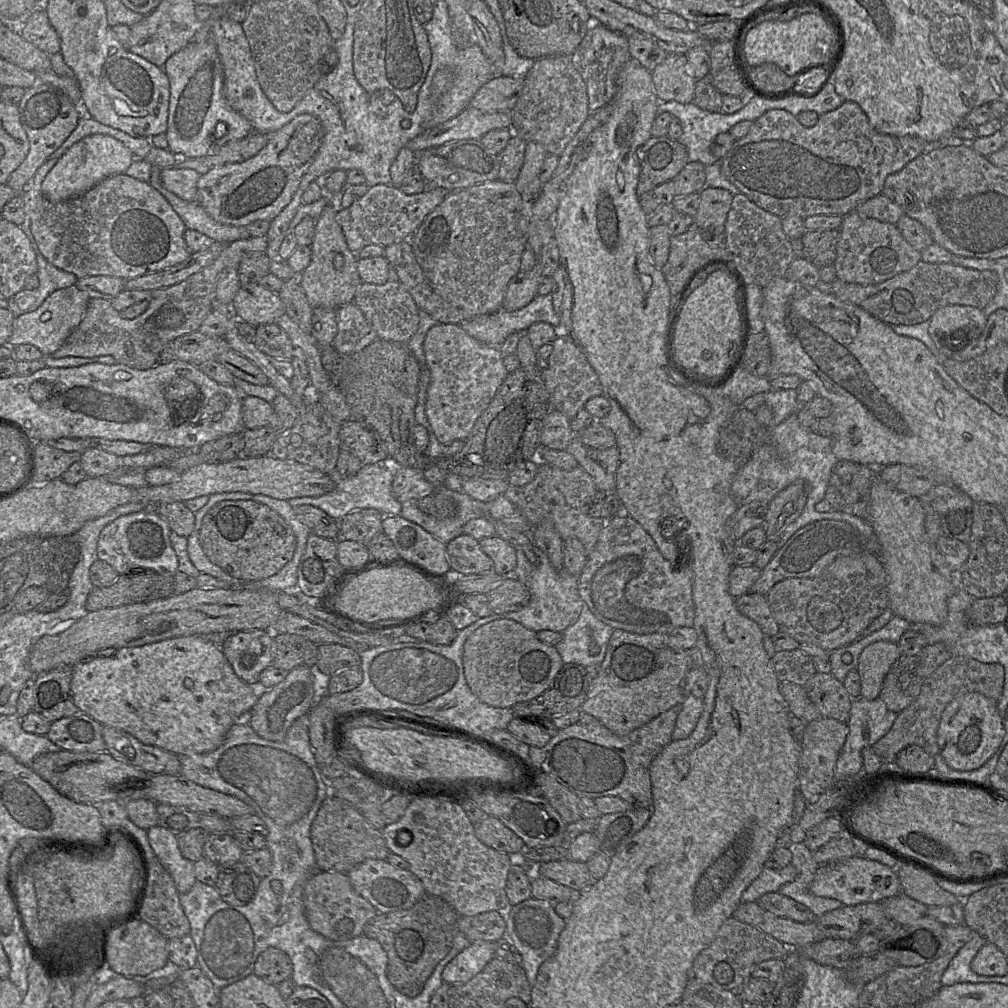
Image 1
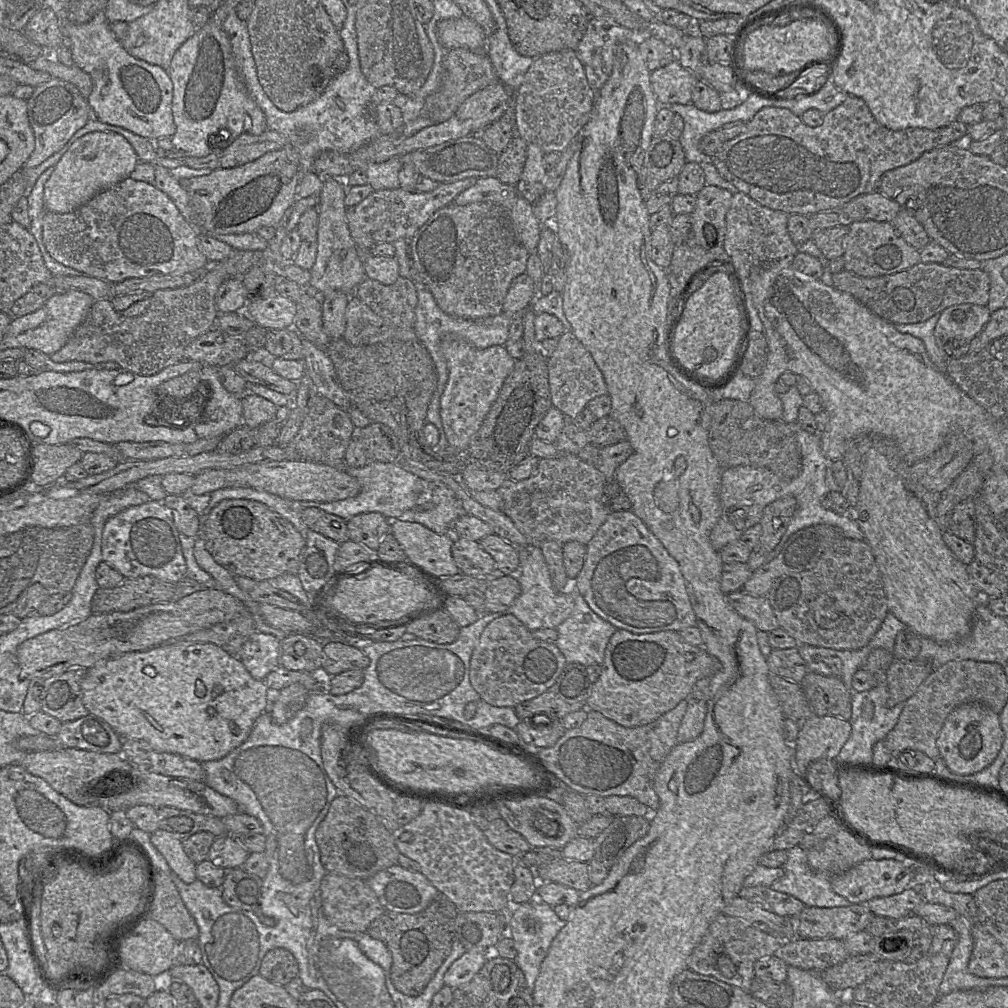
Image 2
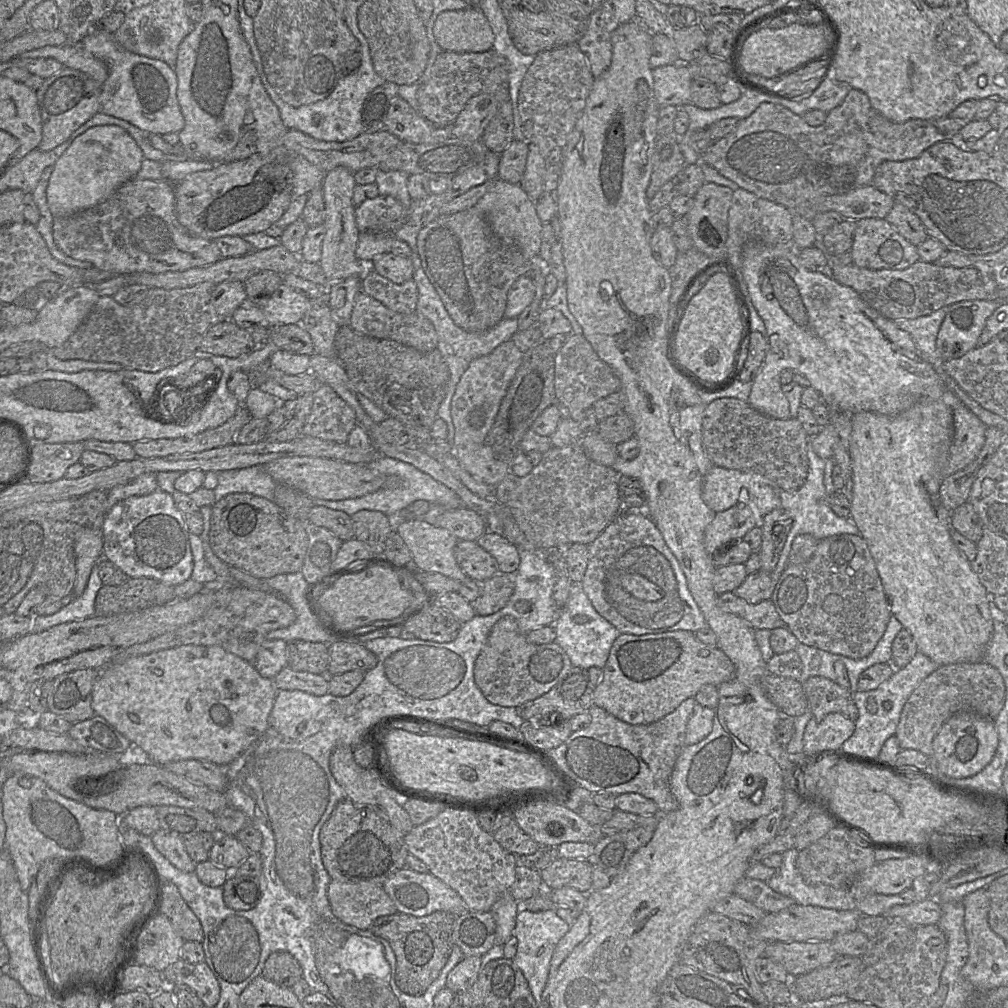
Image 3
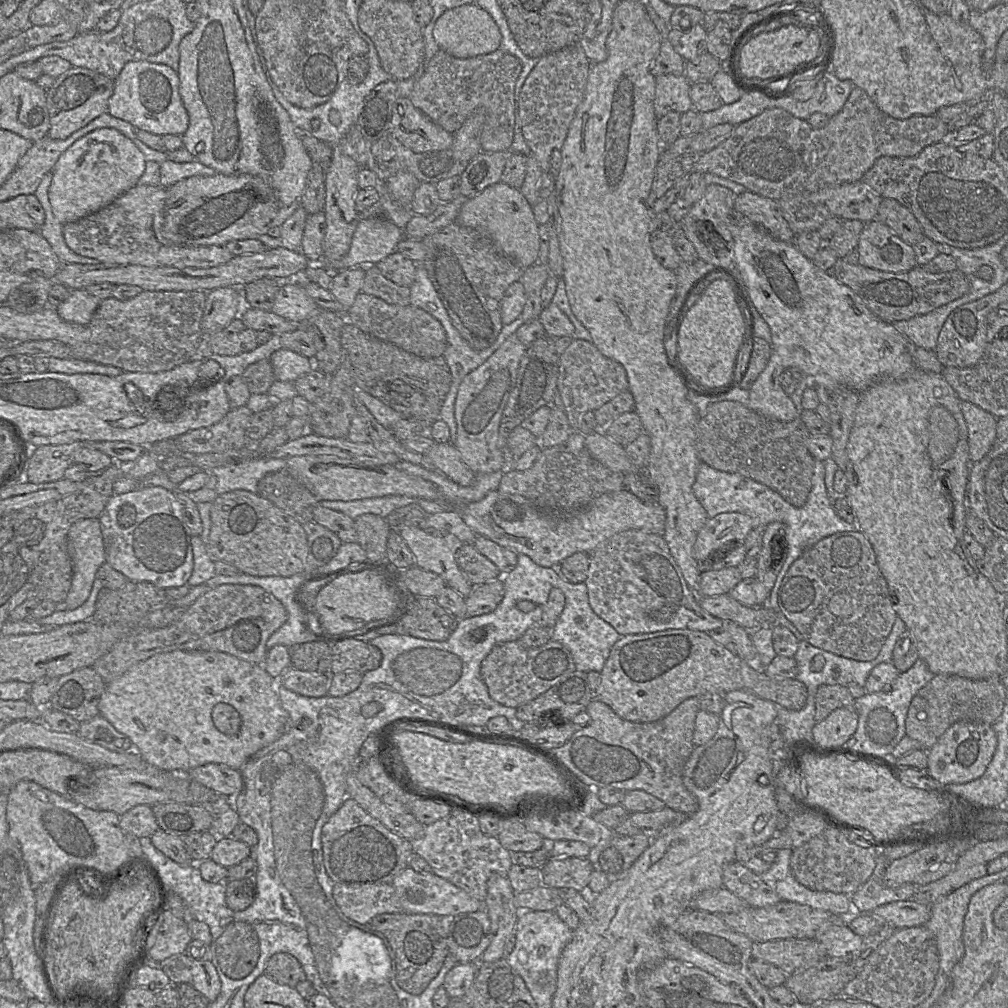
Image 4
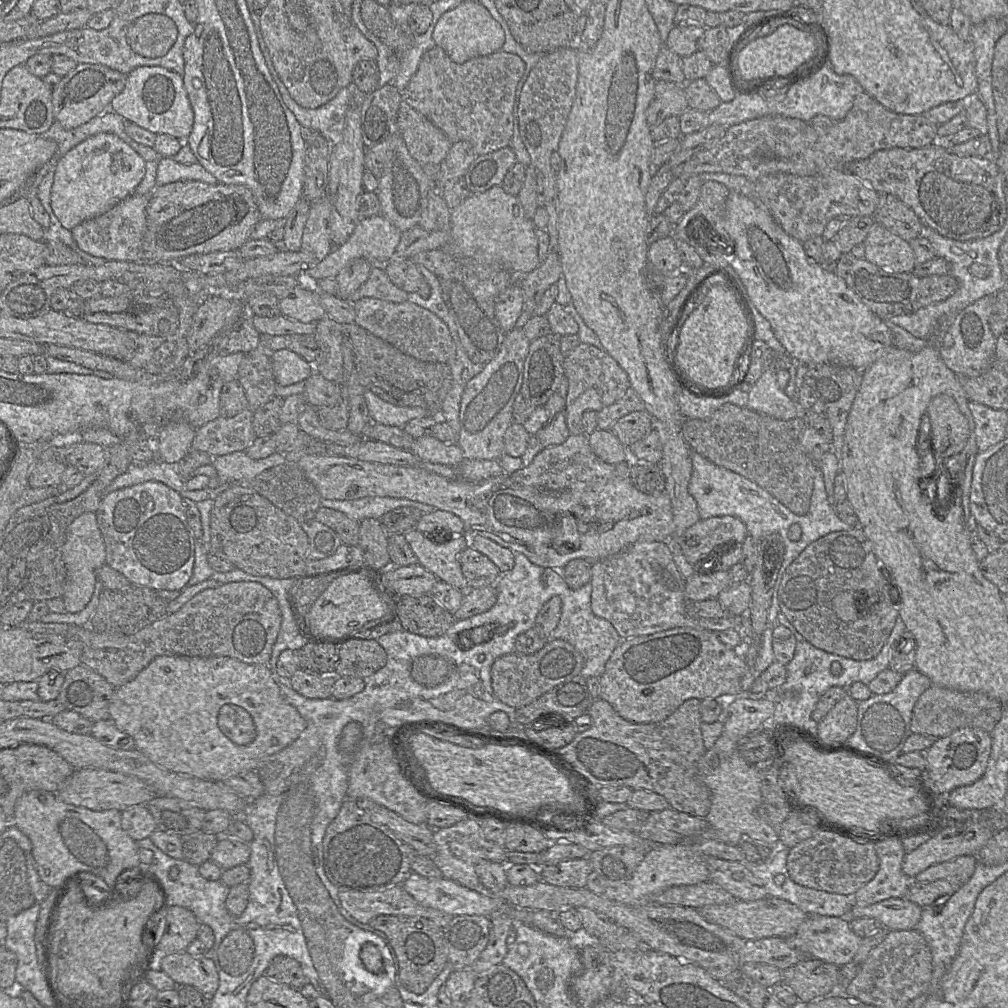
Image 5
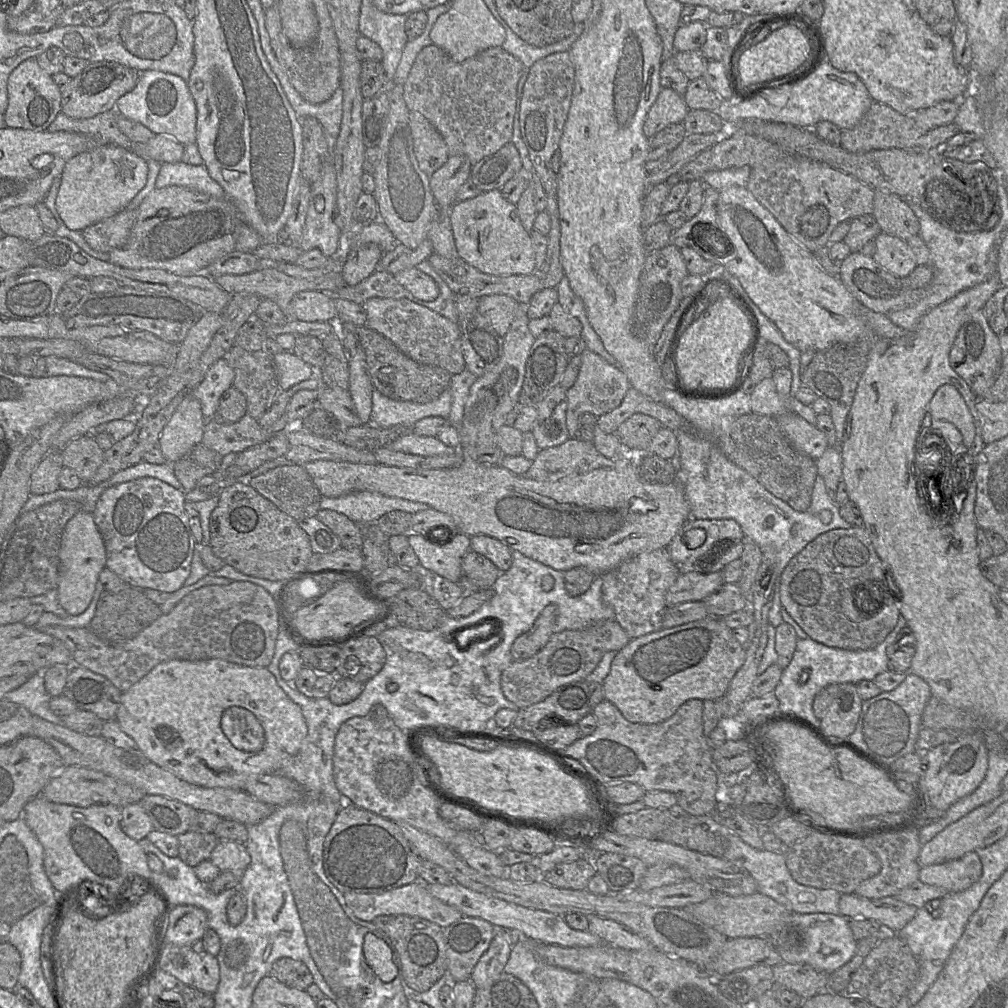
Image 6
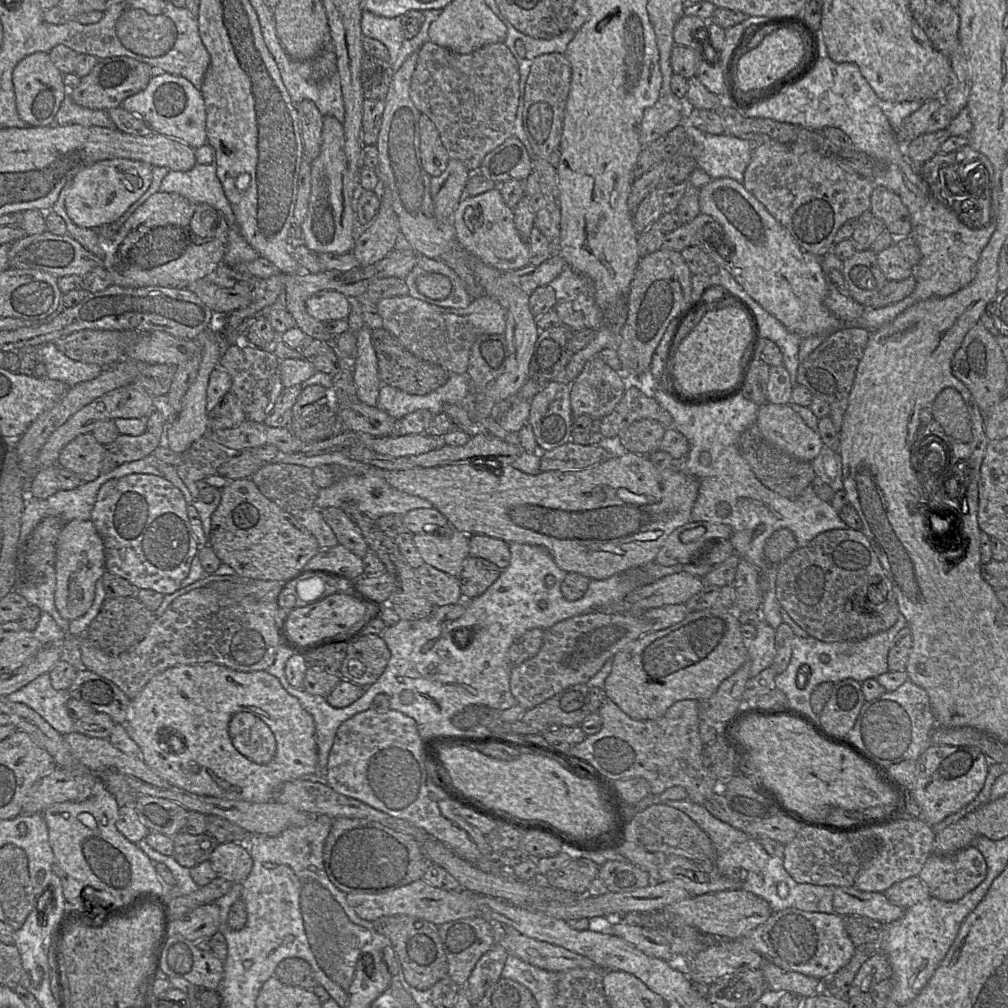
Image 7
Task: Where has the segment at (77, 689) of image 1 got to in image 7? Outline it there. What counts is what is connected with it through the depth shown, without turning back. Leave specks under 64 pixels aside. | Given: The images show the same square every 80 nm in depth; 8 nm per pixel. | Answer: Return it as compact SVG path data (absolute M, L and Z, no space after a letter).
M214 663L179 665L169 668L154 676L131 700L124 726L130 738L139 746L141 757L149 768L168 783L197 795L253 803L275 802L276 793L285 783L316 774L318 755L314 720L300 702L282 687L279 680L267 671L239 672Z

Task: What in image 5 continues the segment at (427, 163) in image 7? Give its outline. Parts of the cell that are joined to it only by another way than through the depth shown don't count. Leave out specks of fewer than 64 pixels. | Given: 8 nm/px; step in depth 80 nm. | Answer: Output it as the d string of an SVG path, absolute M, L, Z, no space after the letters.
M404 100L399 104L395 129L420 164L440 164L452 145L441 129Z

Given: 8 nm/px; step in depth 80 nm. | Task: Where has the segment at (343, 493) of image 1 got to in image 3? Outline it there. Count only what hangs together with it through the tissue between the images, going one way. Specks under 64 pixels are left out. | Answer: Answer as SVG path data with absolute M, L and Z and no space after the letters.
M377 456L367 466L381 474L388 476L397 476L400 478L400 485L397 488L380 488L379 490L364 495L359 498L344 499L338 501L329 500L313 500L314 506L322 506L332 510L345 512L347 515L352 516L361 510L378 511L385 516L390 517L403 508L411 505L415 501L424 500L430 504L438 504L443 506L446 510L454 510L462 507L459 496L444 484L436 481L428 474L420 471L411 464L388 458L385 456Z

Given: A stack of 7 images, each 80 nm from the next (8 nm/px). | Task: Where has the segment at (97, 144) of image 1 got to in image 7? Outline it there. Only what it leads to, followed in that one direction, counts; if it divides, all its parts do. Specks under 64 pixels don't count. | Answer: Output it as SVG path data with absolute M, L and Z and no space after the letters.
M114 158L98 161L82 169L70 181L65 198L69 218L83 228L99 228L114 223L149 188L152 167L138 160Z

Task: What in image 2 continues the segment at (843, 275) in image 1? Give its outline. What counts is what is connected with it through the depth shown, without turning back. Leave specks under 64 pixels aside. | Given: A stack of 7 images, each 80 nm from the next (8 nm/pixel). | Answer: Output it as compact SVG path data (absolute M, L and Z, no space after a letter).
M874 220L854 221L843 240L844 270L861 277L880 277L904 271L919 262L920 251L909 245L891 223Z

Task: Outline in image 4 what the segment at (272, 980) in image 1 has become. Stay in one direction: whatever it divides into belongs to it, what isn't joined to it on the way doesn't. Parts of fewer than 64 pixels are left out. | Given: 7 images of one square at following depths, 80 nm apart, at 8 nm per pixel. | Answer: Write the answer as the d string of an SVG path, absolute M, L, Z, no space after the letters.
M285 952L275 953L268 959L264 975L281 985L290 987L295 987L299 982L306 979L300 962Z

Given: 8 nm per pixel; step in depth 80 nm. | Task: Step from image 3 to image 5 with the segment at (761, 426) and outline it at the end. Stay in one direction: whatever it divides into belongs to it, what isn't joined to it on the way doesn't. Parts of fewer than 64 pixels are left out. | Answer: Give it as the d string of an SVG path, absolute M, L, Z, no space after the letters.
M726 403L706 419L684 419L684 439L692 450L714 464L731 470L755 482L797 515L805 515L810 508L817 463L801 445L801 433L807 427L804 417L779 420L752 411L747 407Z

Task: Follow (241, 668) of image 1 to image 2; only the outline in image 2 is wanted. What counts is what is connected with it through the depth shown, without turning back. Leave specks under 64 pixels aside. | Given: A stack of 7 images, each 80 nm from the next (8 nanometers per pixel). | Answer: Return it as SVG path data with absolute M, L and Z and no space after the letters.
M254 633L239 651L239 660L256 680L263 680L279 666L280 641L273 635Z

